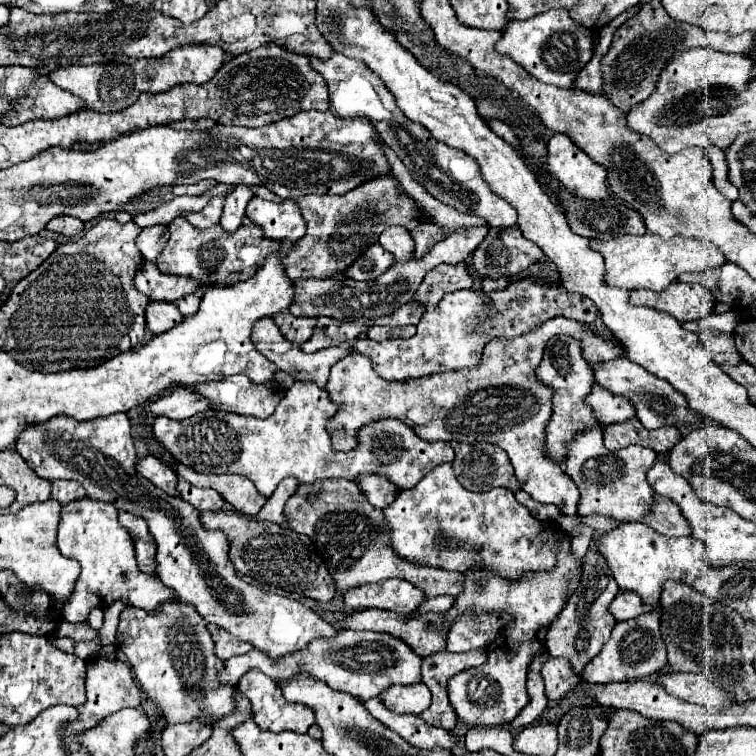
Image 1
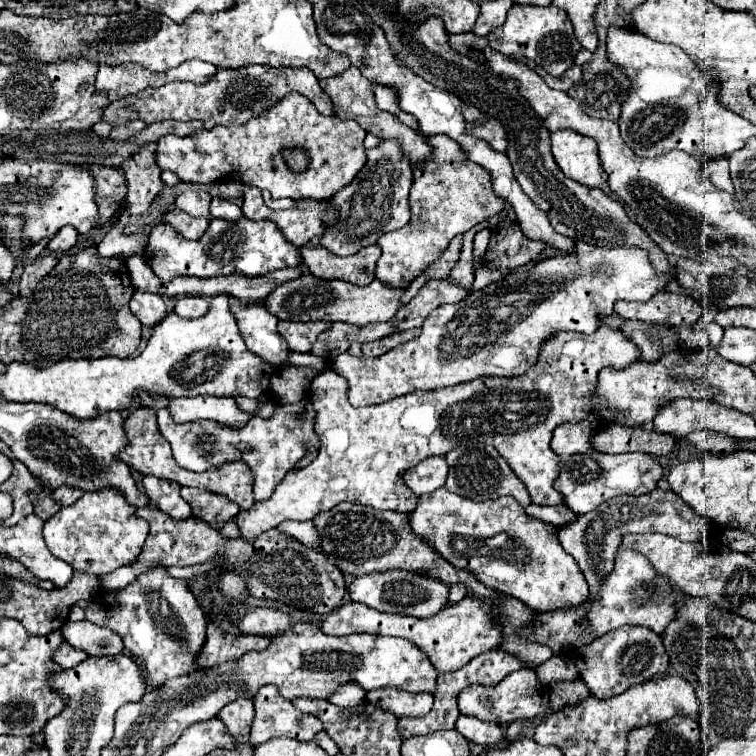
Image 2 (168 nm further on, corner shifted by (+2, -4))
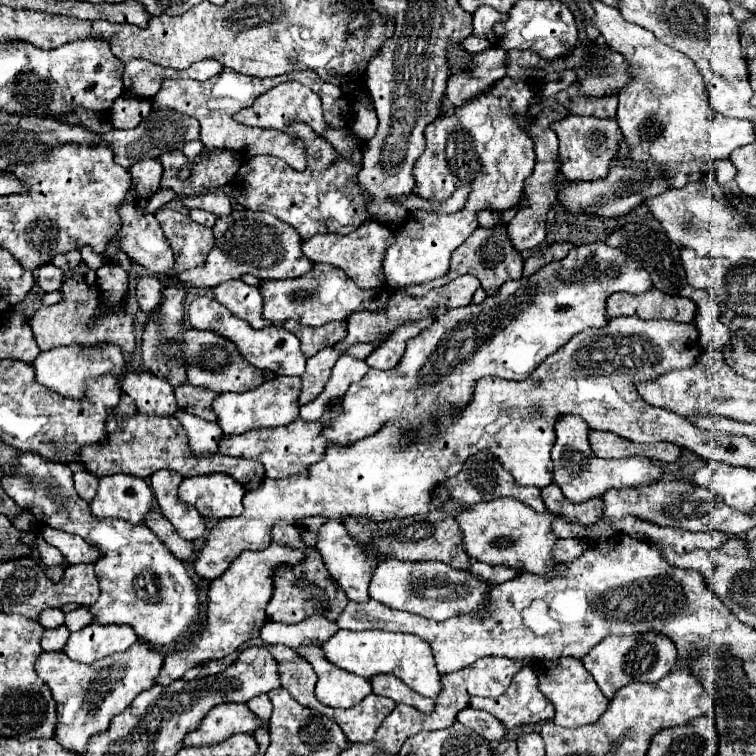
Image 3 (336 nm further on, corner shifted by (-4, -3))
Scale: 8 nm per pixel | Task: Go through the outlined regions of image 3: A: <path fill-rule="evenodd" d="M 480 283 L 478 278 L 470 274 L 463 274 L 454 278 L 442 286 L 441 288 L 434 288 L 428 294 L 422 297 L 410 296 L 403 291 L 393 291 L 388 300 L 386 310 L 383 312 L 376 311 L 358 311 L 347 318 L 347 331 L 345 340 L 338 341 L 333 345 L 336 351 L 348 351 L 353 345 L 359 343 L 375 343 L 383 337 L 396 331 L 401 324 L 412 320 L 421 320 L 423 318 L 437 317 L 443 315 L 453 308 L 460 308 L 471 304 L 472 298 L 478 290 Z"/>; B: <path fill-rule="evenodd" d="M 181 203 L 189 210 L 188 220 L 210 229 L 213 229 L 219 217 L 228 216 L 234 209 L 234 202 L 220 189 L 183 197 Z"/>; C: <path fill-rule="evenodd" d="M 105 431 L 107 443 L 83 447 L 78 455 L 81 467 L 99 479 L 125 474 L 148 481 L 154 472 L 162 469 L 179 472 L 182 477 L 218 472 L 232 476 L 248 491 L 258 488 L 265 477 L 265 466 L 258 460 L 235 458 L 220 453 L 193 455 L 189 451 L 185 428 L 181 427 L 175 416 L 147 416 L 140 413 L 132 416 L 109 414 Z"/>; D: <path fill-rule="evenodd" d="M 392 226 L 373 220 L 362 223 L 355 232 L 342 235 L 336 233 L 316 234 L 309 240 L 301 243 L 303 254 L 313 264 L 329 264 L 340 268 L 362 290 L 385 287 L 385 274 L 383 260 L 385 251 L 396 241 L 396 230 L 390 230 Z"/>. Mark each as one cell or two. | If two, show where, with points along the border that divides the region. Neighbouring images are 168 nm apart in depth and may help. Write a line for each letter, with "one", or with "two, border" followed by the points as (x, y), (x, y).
A: one
B: two, border (189, 211), (192, 208), (205, 209), (213, 212), (218, 217)
C: one
D: one

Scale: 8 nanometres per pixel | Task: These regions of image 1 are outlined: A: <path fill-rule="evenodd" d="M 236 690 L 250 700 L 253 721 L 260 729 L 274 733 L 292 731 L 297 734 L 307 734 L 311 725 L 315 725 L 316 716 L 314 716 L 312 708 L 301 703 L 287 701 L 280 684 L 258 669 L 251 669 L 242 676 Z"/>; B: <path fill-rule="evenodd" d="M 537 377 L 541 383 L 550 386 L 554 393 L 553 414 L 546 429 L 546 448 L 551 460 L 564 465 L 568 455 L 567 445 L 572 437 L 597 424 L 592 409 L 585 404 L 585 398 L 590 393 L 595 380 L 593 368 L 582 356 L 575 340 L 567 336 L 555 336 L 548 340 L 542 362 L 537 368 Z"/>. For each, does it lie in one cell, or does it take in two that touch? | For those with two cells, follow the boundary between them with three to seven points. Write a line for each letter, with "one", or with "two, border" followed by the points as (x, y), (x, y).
A: one
B: one

